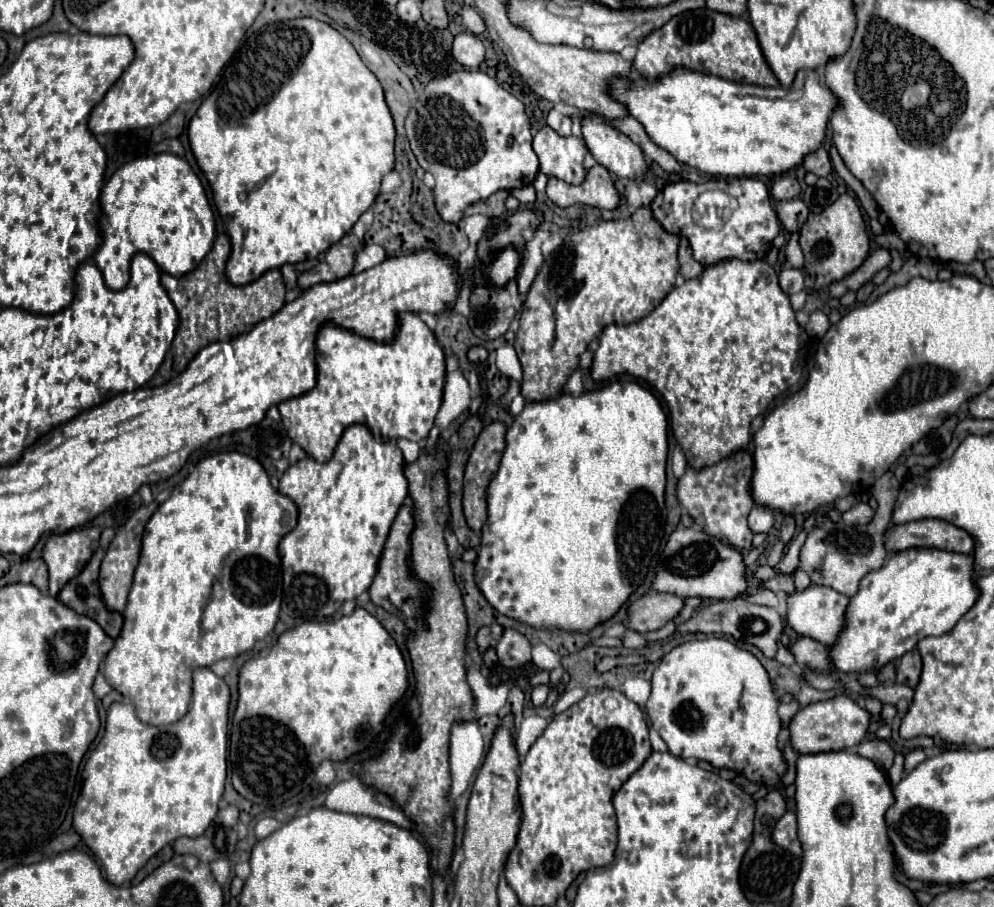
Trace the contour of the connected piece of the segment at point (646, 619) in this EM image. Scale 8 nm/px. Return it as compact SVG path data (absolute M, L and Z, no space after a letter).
M649 593L635 601L629 609L627 627L639 633L649 633L661 629L665 623L673 621L683 609L685 599L673 593Z

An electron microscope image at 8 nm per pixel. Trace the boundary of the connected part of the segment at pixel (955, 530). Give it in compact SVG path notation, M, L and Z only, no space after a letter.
M921 519L905 525L893 525L885 535L885 547L891 553L907 547L939 547L971 555L975 549L975 539L953 523L941 519Z

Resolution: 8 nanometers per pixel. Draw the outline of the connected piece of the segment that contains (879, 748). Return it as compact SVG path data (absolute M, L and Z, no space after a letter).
M867 739L859 745L859 755L871 759L881 771L887 771L891 765L893 765L893 757L895 757L895 751L893 747L887 743L887 741L881 741L881 739Z

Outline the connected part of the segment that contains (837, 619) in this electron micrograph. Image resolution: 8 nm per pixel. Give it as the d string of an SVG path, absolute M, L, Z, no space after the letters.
M811 585L805 591L793 591L787 599L789 611L787 611L787 625L793 627L799 635L803 637L811 637L819 643L825 645L835 645L839 639L839 633L845 627L845 613L847 613L847 605L849 605L849 597L841 595L839 591L831 589L831 587L819 587L819 585Z

